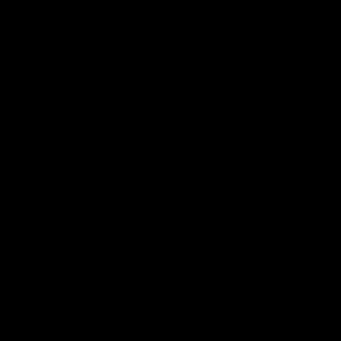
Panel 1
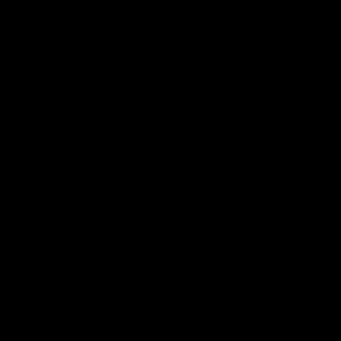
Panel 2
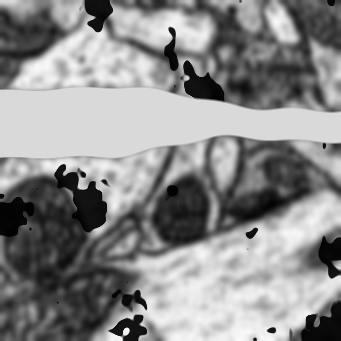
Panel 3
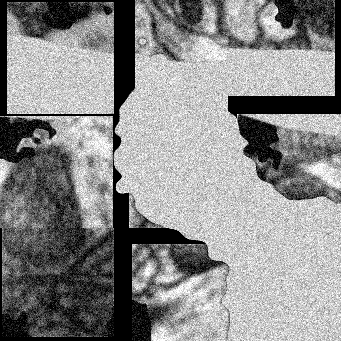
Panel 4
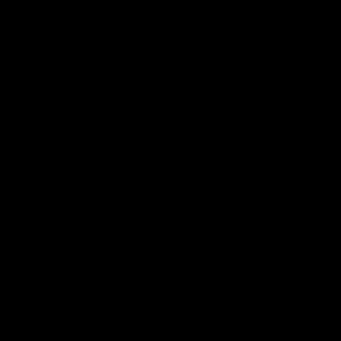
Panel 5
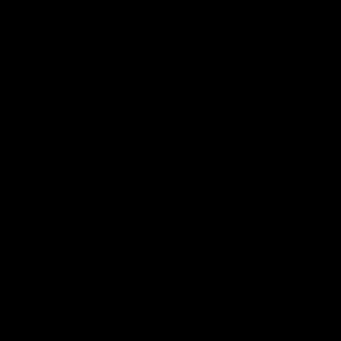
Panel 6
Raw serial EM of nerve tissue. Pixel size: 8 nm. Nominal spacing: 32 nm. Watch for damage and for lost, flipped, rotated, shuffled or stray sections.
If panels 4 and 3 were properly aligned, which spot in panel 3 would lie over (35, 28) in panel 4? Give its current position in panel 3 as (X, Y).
(12, 63)

